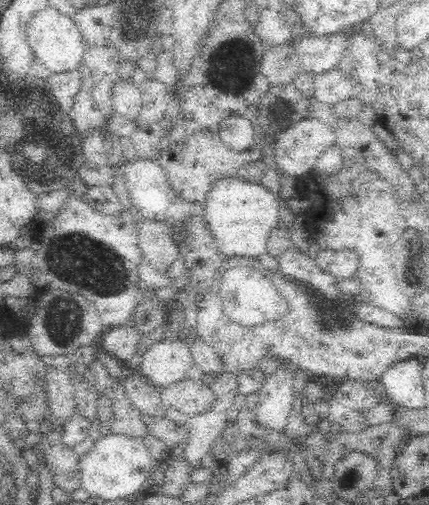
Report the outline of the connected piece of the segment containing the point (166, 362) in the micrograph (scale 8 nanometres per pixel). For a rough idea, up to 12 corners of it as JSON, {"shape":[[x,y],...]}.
{"shape":[[171,336],[145,345],[134,367],[158,389],[194,366],[187,343]]}

